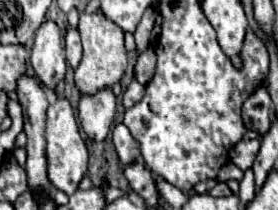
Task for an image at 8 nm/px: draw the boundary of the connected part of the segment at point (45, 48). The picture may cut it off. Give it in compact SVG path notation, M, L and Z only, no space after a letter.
M48 20L44 22L36 36L30 50L30 62L36 72L36 78L50 90L56 90L58 82L66 76L66 58L60 28Z

